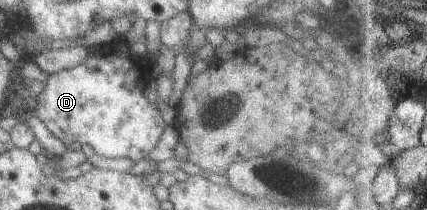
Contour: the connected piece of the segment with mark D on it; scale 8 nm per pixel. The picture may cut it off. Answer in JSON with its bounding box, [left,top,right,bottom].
[28,48,167,161]

